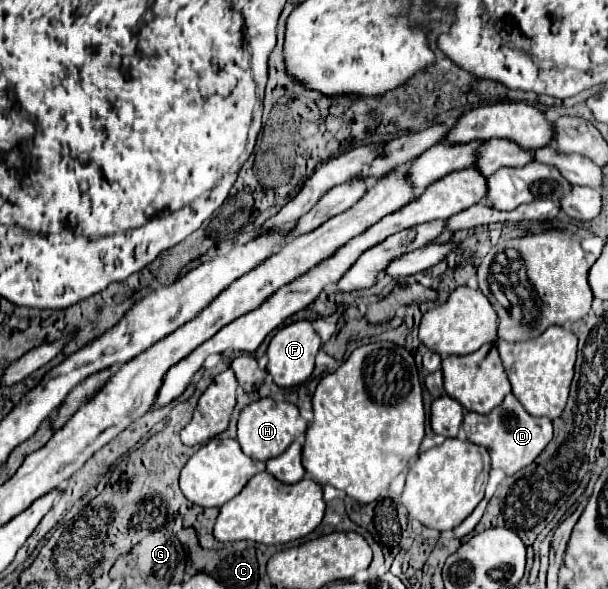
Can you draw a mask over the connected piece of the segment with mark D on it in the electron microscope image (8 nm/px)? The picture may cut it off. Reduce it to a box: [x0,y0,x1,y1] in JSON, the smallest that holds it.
[463,394,553,476]

